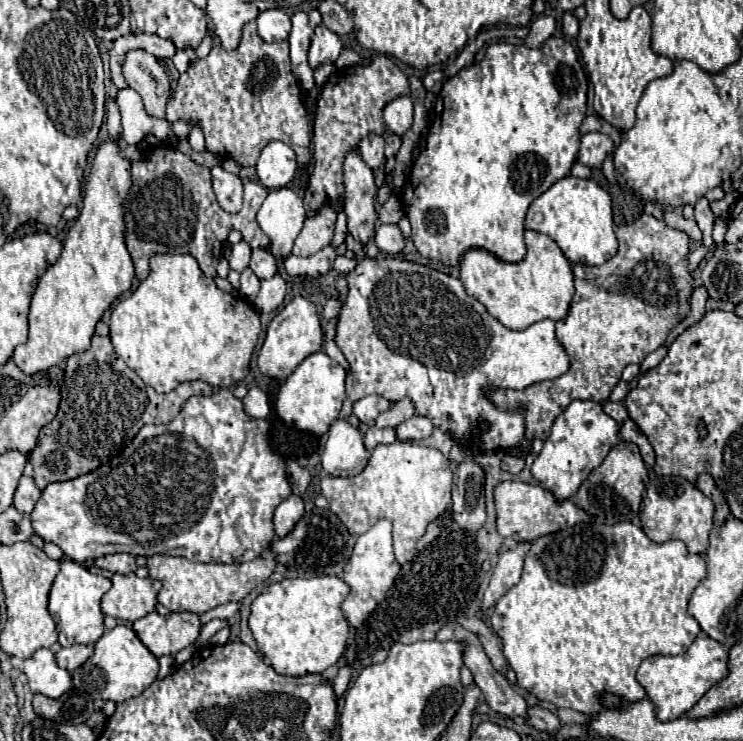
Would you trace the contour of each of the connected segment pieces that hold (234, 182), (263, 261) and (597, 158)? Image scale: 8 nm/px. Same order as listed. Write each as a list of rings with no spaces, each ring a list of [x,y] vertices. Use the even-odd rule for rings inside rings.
[[[217,165],[211,169],[211,183],[213,183],[213,191],[217,195],[219,205],[229,213],[237,213],[243,203],[241,179],[233,173],[227,173],[221,165]]]
[[[253,249],[251,253],[251,263],[249,267],[259,279],[271,279],[277,273],[277,263],[275,257],[267,249]]]
[[[585,133],[581,137],[581,149],[577,161],[587,167],[601,167],[607,155],[611,155],[615,149],[613,139],[605,133]]]

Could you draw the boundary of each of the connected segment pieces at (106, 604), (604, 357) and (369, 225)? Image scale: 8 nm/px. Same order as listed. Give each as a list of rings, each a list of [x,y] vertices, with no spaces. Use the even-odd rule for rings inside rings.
[[[115,573],[113,587],[101,599],[101,611],[121,621],[135,621],[151,613],[157,605],[161,583],[155,579],[139,579],[135,573]]]
[[[641,215],[631,225],[617,227],[617,241],[619,249],[617,255],[607,259],[603,265],[587,267],[575,265],[573,279],[575,279],[575,295],[569,307],[567,317],[557,321],[557,341],[563,345],[565,353],[571,359],[571,367],[557,379],[541,381],[529,385],[521,391],[511,389],[493,389],[485,387],[485,395],[491,403],[501,411],[515,411],[523,409],[525,413],[525,440],[531,442],[535,437],[545,441],[551,433],[551,425],[555,417],[575,399],[591,399],[591,401],[607,401],[611,389],[619,383],[621,371],[629,363],[641,363],[649,353],[661,347],[669,335],[669,331],[689,313],[689,299],[693,291],[693,277],[687,269],[687,255],[689,255],[689,237],[677,229],[667,227],[661,219],[651,215]]]
[[[351,151],[345,157],[345,213],[347,229],[361,245],[375,235],[375,195],[373,171],[363,163],[357,151]]]

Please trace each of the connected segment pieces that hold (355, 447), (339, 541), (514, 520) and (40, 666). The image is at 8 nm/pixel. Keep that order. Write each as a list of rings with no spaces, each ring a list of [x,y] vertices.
[[[337,419],[329,427],[329,439],[321,455],[323,469],[333,477],[353,477],[359,475],[367,461],[369,453],[363,445],[363,435],[347,419]]]
[[[311,509],[307,511],[301,521],[281,539],[273,539],[269,549],[275,553],[275,561],[285,565],[299,575],[305,571],[315,571],[315,575],[341,575],[343,567],[347,565],[351,551],[355,545],[355,537],[345,529],[345,525],[329,511],[329,509]]]
[[[503,481],[495,485],[495,509],[497,509],[497,531],[503,537],[513,537],[515,541],[535,541],[541,535],[555,533],[567,525],[587,521],[587,513],[581,511],[571,499],[559,503],[547,489],[523,481]]]
[[[37,649],[37,653],[25,659],[23,671],[29,677],[29,687],[33,693],[43,693],[47,697],[61,697],[71,687],[71,673],[61,669],[55,661],[51,649]]]

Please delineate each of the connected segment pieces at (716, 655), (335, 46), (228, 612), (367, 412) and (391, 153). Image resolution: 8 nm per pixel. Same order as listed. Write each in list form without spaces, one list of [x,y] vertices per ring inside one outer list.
[[[699,633],[693,645],[677,657],[649,657],[637,669],[637,681],[645,687],[647,697],[655,705],[655,715],[659,721],[671,721],[685,715],[713,683],[727,677],[727,651],[723,645],[705,633]]]
[[[319,25],[315,29],[315,37],[309,49],[311,69],[317,69],[323,63],[335,63],[341,49],[343,49],[343,43],[339,41],[339,37],[333,31],[329,31],[325,25]]]
[[[229,602],[224,605],[220,605],[215,609],[212,609],[206,613],[200,615],[200,621],[202,625],[207,624],[209,621],[218,618],[223,620],[229,620],[239,611],[240,604],[237,602]]]
[[[367,395],[367,397],[363,397],[363,399],[359,399],[359,401],[353,403],[353,413],[359,417],[361,423],[373,425],[375,419],[377,419],[383,411],[391,409],[391,405],[393,405],[393,401],[387,401],[385,397]]]
[[[385,131],[383,139],[385,139],[385,157],[395,157],[397,151],[399,151],[399,147],[401,147],[399,135],[395,135],[391,131]]]

